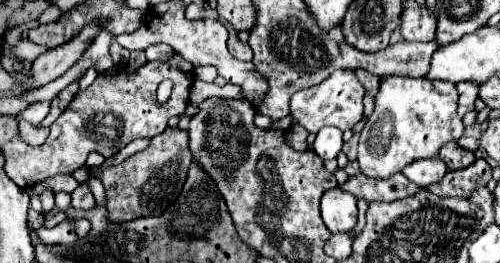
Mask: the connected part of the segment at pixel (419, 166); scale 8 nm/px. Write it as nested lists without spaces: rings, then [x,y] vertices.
[[[438,156],[422,158],[422,160],[416,160],[416,162],[408,164],[402,172],[408,180],[412,180],[420,188],[424,188],[424,186],[430,186],[430,184],[438,182],[446,174],[446,164]]]

